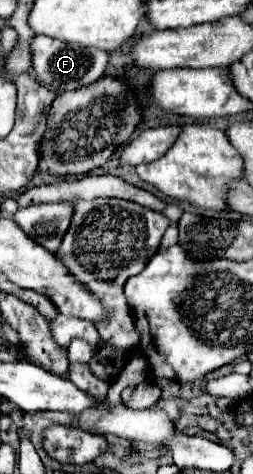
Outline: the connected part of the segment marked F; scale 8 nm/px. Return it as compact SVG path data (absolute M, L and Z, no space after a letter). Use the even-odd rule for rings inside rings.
M38 35L32 41L32 71L36 79L50 89L56 89L60 93L64 91L74 91L84 85L94 83L100 79L106 71L110 55L106 51L100 51L96 47L82 47L76 43L64 43L60 39L52 39L46 35Z

